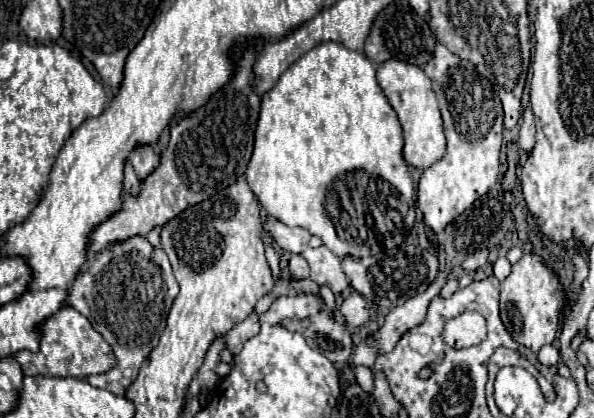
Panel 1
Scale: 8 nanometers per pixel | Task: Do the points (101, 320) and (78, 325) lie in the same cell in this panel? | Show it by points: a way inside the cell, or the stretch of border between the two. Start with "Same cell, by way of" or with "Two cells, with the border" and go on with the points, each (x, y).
Two cells, with the border (64, 306), (74, 307), (79, 313), (87, 317), (91, 325), (111, 345), (117, 357)

